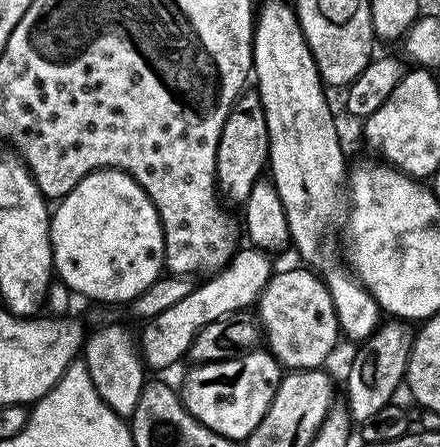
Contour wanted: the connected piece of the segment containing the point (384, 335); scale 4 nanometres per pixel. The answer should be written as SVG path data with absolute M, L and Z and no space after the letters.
M401 320L382 321L373 335L358 345L361 347L358 348L357 355L349 366L349 375L345 378L345 399L343 399L349 417L354 423L360 424L371 420L375 412L381 411L394 401L393 393L400 386L402 389L414 335L414 331L408 330L405 326L408 325Z

